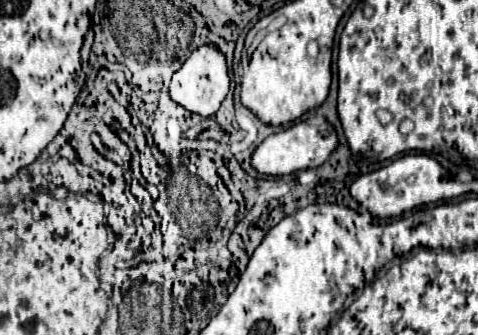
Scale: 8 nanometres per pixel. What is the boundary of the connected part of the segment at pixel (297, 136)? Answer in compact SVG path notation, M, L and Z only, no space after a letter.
M302 121L292 125L290 129L266 137L252 153L252 167L262 175L290 175L300 169L320 167L332 155L336 145L338 145L336 131L328 121L324 121L322 125L310 125Z

